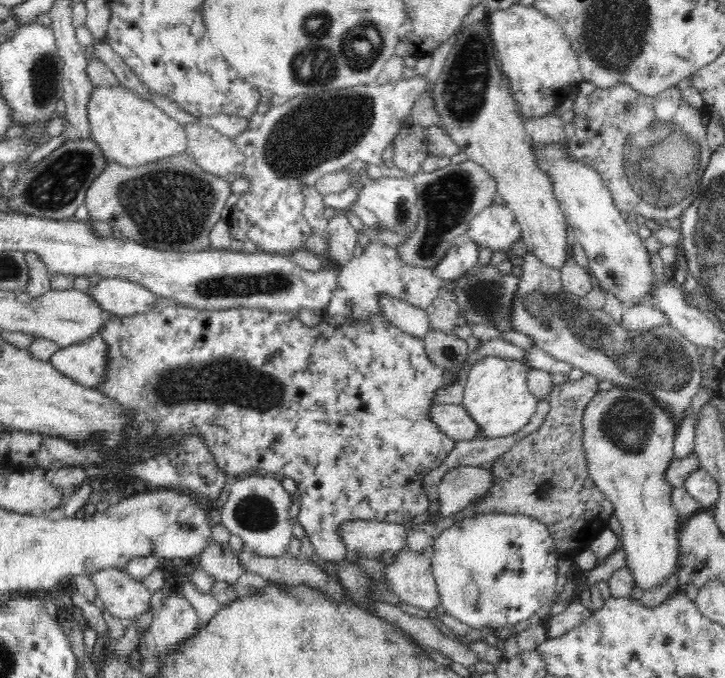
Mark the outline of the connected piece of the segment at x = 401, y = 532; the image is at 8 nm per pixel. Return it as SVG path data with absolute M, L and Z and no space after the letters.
M348 520L338 528L346 552L375 558L384 552L396 555L406 547L406 525L378 520Z

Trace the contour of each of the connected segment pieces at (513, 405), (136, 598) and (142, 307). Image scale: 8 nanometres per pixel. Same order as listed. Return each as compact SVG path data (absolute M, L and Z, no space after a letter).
M486 356L472 365L464 387L462 405L480 428L478 438L508 436L522 430L530 422L530 418L536 412L538 400L529 391L527 385L529 370L530 368L526 367L522 361L498 356Z
M123 568L103 569L91 577L97 596L114 617L135 618L150 609L151 592L145 583L134 580Z
M103 278L86 293L102 310L119 318L148 312L158 298L140 284L118 278Z

